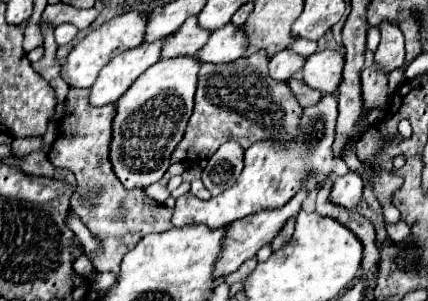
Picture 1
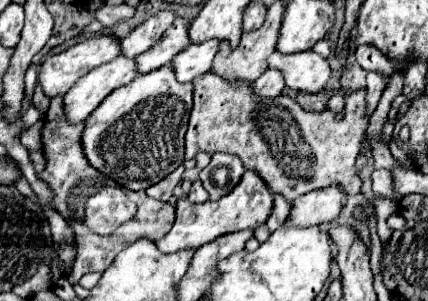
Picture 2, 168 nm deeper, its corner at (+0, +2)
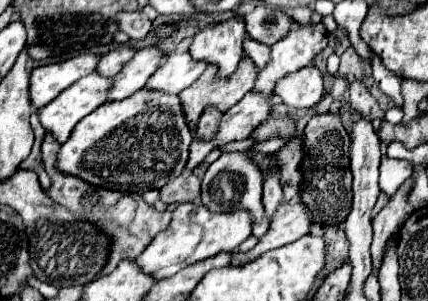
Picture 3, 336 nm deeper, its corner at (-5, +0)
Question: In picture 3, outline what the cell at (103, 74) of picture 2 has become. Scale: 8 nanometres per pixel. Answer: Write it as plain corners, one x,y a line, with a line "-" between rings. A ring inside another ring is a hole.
95,72
77,80
53,102
39,110
41,124
55,136
57,142
67,142
75,124
105,104
109,86
113,86
113,78
105,78

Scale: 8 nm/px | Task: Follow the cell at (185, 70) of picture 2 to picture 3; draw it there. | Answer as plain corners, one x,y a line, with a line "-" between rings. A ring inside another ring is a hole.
189,52
169,54
163,66
149,78
147,88
163,90
169,94
179,94
191,86
207,68
207,62
193,62

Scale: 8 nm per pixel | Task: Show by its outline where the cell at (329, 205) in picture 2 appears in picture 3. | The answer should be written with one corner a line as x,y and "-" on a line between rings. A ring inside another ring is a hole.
283,202
271,220
269,232
259,240
259,244
253,250
249,250
247,254
237,252
231,260
231,264
247,262
251,258
261,256
267,250
281,248
289,242
295,242
309,230
311,230
311,218
309,218
309,214
305,214
305,206
301,206
301,202

